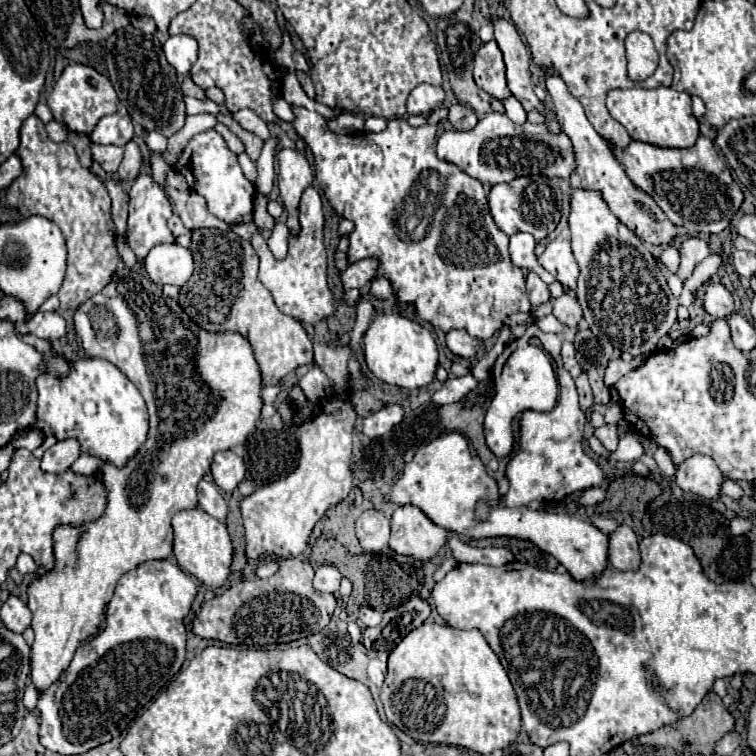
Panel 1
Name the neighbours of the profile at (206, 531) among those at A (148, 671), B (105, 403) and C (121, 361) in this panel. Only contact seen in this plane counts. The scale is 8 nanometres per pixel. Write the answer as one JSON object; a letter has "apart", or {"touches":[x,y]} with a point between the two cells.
{"A":{"touches":[185,571]},"B":"apart","C":{"touches":[172,529]}}

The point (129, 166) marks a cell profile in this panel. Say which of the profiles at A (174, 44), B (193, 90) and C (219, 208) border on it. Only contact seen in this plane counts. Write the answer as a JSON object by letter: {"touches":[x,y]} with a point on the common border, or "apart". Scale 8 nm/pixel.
{"A":"apart","B":"apart","C":"apart"}

